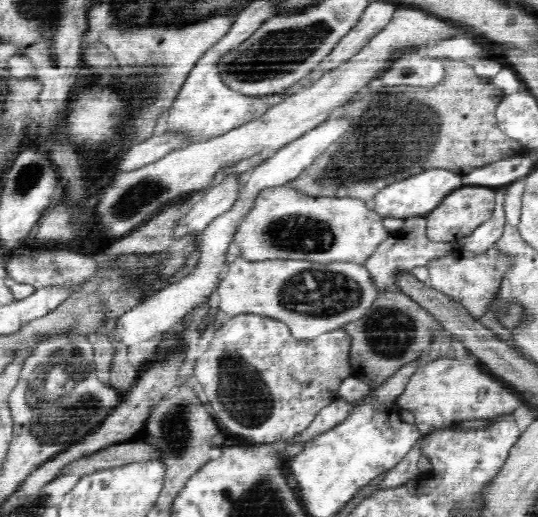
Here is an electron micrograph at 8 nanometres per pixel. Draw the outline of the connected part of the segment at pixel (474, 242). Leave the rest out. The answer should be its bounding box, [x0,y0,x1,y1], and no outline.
[461,189,506,255]

